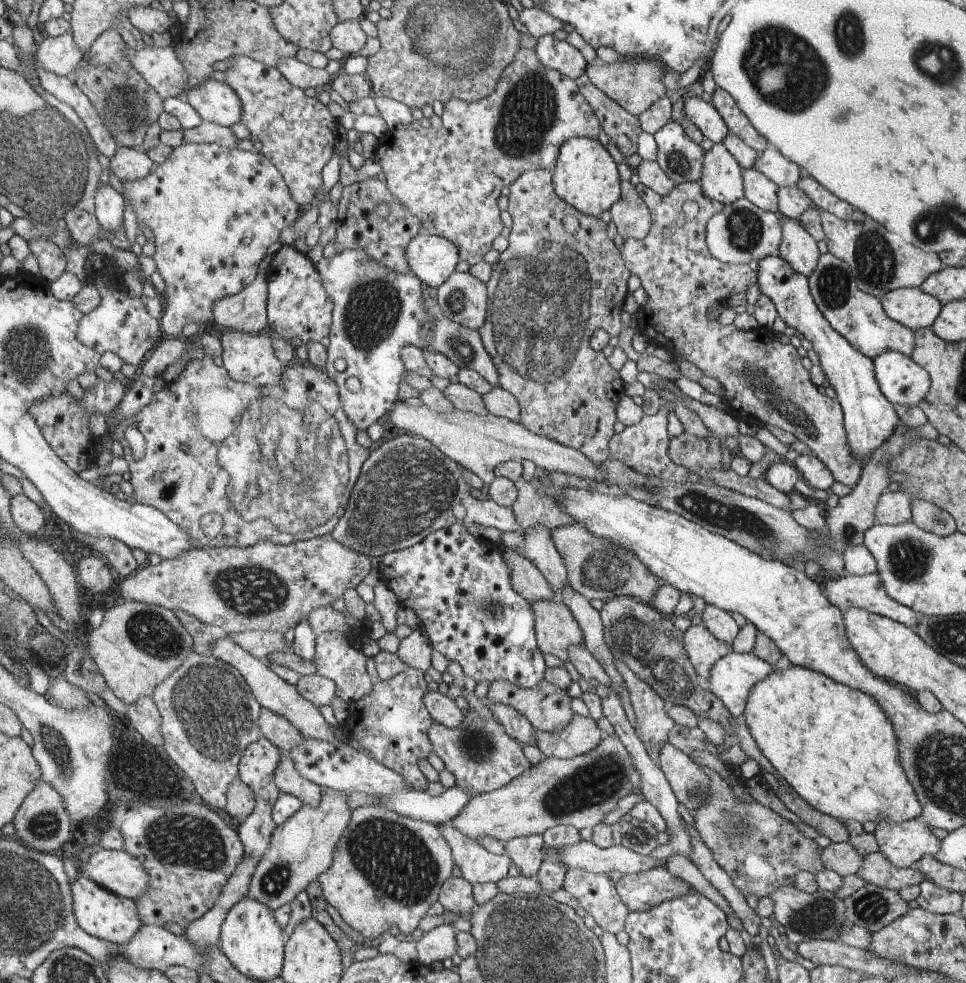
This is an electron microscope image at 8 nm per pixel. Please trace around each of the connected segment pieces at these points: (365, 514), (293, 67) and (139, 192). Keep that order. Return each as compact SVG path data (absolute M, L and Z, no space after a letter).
M401 432L396 438L385 440L384 444L371 452L363 466L362 474L352 490L344 516L336 524L330 535L336 542L352 548L368 557L384 557L390 552L406 549L422 542L436 530L464 522L498 528L502 532L517 532L523 535L520 522L512 508L500 506L490 499L478 501L470 492L472 489L464 482L462 466L450 456L445 456L430 441L417 435Z
M295 57L280 60L280 64L275 68L278 68L292 85L304 91L308 88L316 89L318 86L328 88L332 81L332 76L325 69L313 68Z
M183 143L181 146L174 148L172 154L162 164L156 164L149 176L137 180L122 180L121 182L124 188L124 196L128 196L128 202L135 213L139 231L141 232L143 227L148 227L155 236L155 254L153 259L156 263L156 270L162 275L166 283L166 291L164 293L166 308L163 310L160 324L162 324L167 338L183 338L183 328L189 323L202 323L205 325L208 321L214 320L216 302L226 298L226 296L238 294L238 292L243 291L244 288L250 286L256 280L258 264L266 256L268 246L278 242L282 231L292 227L303 211L296 204L296 200L294 200L294 196L291 194L291 189L288 188L287 182L284 181L283 174L279 172L279 169L264 154L238 150L238 148L225 148L223 145L215 143Z

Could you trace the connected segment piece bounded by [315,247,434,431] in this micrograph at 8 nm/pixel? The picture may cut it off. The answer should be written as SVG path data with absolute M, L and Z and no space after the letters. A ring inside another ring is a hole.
M348 248L335 253L332 258L322 258L315 265L320 274L324 292L332 300L332 323L330 324L330 344L327 348L327 360L324 370L342 393L343 410L352 424L359 431L367 429L378 422L390 408L392 400L398 398L398 388L404 372L403 350L408 346L416 346L428 353L428 336L434 330L434 318L424 310L423 283L414 274L394 272L378 262L368 258L362 248ZM356 378L360 382L358 390L348 390L346 380Z

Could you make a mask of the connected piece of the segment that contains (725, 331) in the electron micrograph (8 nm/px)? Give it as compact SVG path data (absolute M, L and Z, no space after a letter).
M700 181L678 183L666 196L660 196L642 183L638 183L635 189L651 214L648 236L642 240L624 239L621 246L625 264L632 274L640 278L641 286L648 295L646 303L635 312L638 329L650 344L665 347L672 357L686 358L704 375L718 380L724 388L728 412L735 419L740 420L743 414L750 414L758 422L765 424L765 427L777 426L793 433L828 467L836 482L842 482L844 486L853 489L860 480L863 466L862 462L857 462L856 456L850 454L841 404L836 398L832 399L820 393L818 387L812 383L809 370L802 365L800 348L782 344L777 334L769 331L741 331L733 323L721 326L718 318L708 318L708 312L712 308L719 304L725 305L725 300L744 288L738 282L756 284L756 272L748 264L726 264L716 260L716 257L708 252L706 226L712 216L723 210L724 204L706 196Z

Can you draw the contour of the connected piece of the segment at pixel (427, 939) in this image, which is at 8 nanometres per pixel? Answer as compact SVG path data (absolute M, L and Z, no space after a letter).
M441 924L428 933L416 936L417 960L431 967L433 962L451 959L457 954L456 935L457 931L452 925Z

